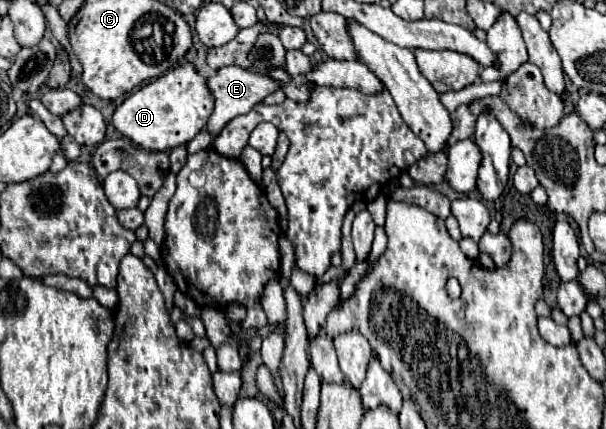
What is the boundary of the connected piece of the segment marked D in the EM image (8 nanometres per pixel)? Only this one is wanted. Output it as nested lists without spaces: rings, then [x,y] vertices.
[[[186,61],[126,97],[116,109],[112,123],[124,137],[132,139],[142,149],[170,151],[178,145],[190,143],[206,127],[212,107],[214,97],[208,89],[208,81]]]

